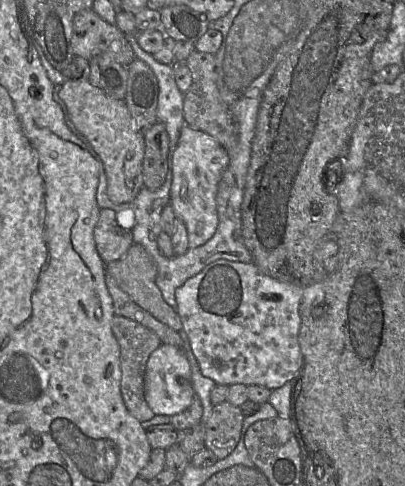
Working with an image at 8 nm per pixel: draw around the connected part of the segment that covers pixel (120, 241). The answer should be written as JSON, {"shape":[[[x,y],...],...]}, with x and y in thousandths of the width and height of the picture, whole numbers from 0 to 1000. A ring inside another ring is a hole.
{"shape":[[[252,428],[232,469],[237,512],[259,543],[294,535],[328,502],[321,473],[304,469],[277,430]]]}

